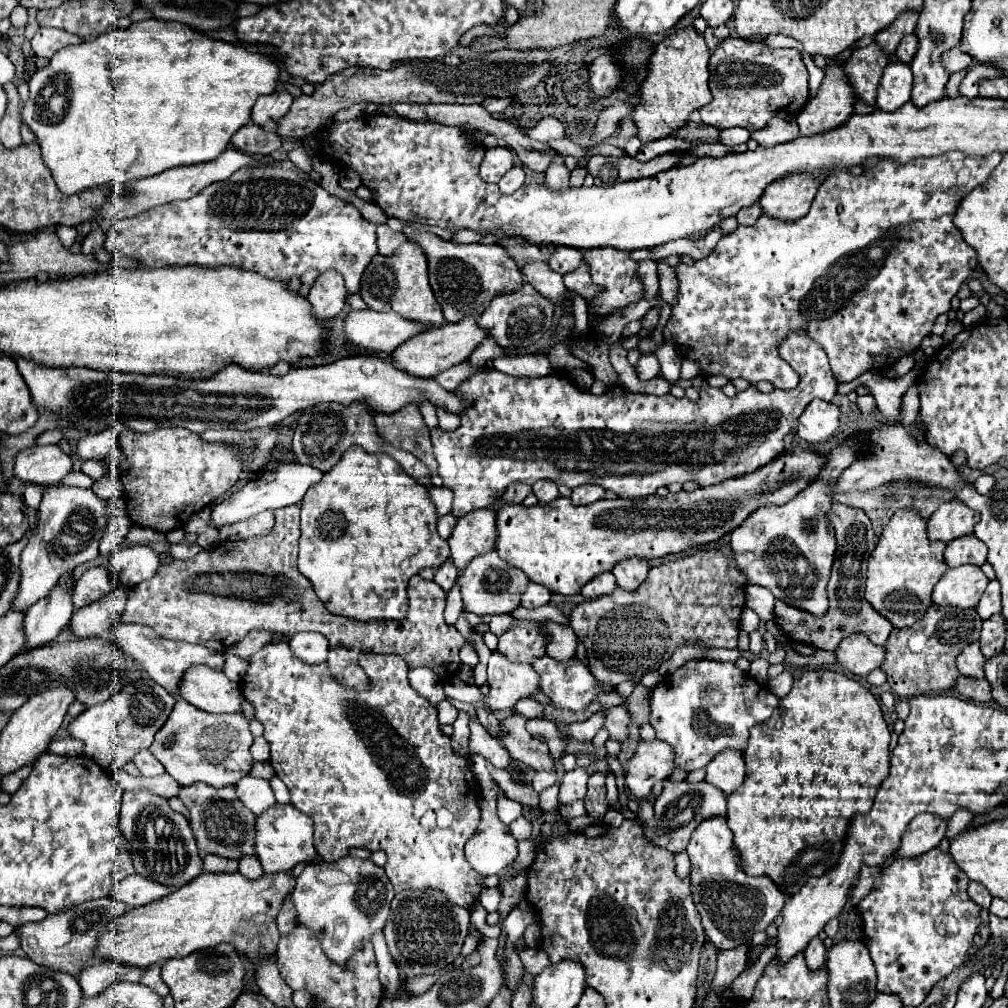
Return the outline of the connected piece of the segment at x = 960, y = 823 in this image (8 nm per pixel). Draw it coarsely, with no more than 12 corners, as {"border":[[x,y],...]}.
{"border":[[966,809],[957,810],[949,819],[946,838],[961,833],[973,820]]}

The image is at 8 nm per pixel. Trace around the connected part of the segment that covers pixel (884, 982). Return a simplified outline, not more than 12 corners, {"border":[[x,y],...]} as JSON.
{"border":[[939,847],[857,905],[877,991],[919,1007],[967,959],[969,877]]}

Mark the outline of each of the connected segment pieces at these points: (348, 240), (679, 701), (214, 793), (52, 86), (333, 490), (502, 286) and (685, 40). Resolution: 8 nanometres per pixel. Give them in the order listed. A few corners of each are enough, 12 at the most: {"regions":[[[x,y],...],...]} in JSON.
{"regions":[[[289,161],[117,221],[145,267],[337,269],[357,293],[375,225]],[[697,659],[651,691],[675,767],[745,751],[779,701],[733,663]],[[183,787],[205,853],[255,857],[255,815],[231,787]],[[147,19],[57,51],[21,119],[59,191],[213,161],[265,55]],[[357,445],[305,493],[297,567],[331,613],[407,617],[449,559],[429,493]],[[405,227],[425,249],[449,323],[519,291],[501,245],[455,245]],[[693,27],[651,55],[633,113],[643,143],[711,103],[709,55]]]}

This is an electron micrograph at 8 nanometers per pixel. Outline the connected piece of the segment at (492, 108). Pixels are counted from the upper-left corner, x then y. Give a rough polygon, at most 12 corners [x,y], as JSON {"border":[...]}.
{"border":[[487,99],[483,109],[495,115],[511,107],[509,99]]}

